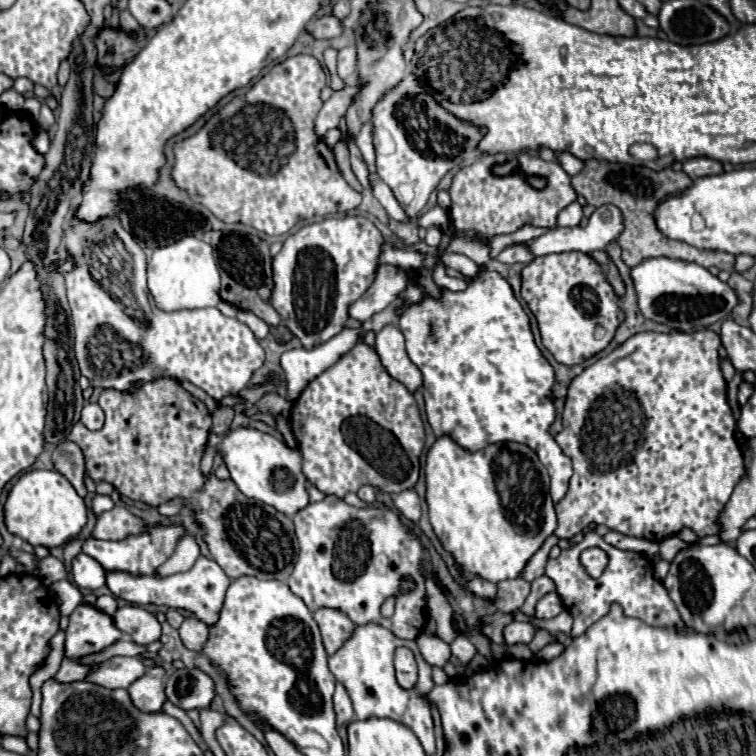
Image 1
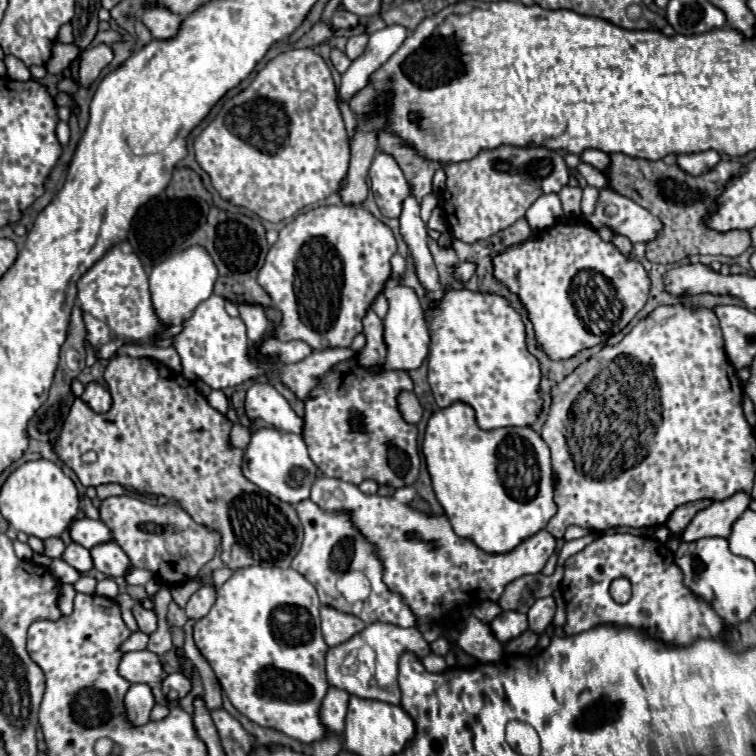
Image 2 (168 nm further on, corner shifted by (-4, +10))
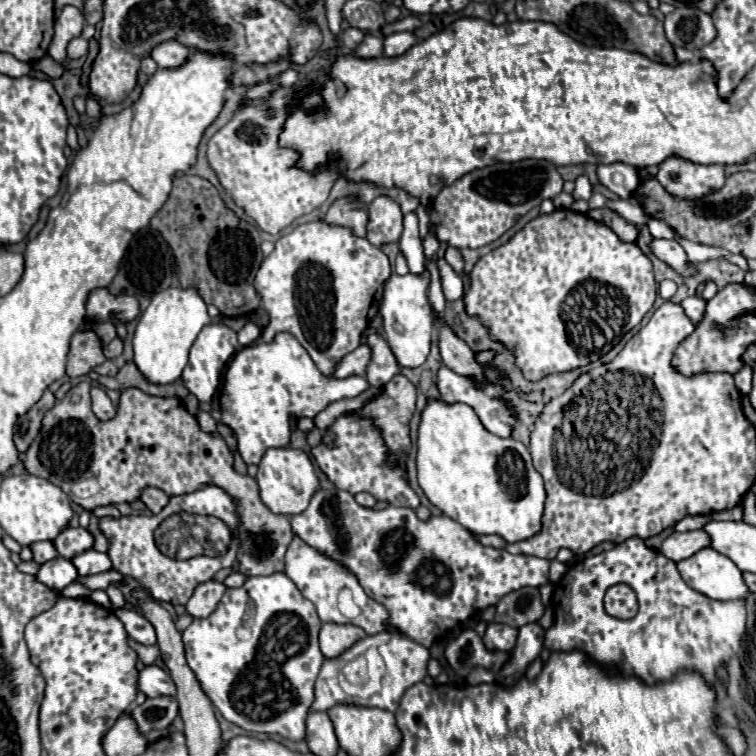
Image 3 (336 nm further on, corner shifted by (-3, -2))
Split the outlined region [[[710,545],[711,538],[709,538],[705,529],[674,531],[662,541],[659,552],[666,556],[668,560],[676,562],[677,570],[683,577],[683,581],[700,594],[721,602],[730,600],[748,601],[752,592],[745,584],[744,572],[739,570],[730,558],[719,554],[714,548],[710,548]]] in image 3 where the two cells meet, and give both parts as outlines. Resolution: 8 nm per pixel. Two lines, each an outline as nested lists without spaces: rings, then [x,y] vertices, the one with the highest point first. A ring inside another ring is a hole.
[[[705,529],[674,531],[662,541],[659,552],[666,556],[668,560],[677,563],[685,558],[690,558],[699,550],[708,548],[710,545],[711,538],[709,538]]]
[[[703,548],[703,550],[699,550],[690,558],[677,562],[676,565],[680,576],[683,577],[683,581],[693,590],[708,596],[708,598],[721,602],[728,602],[730,600],[746,602],[750,598],[752,592],[749,591],[747,584],[745,584],[744,572],[739,570],[730,558],[719,554],[714,548]]]

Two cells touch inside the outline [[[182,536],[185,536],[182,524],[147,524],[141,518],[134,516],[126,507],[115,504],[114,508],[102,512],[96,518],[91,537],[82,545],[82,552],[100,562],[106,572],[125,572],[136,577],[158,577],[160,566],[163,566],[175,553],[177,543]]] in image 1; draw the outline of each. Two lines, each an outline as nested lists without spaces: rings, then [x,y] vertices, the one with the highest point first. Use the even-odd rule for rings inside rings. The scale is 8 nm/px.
[[[115,504],[111,510],[102,512],[96,518],[91,538],[96,540],[122,540],[130,534],[140,534],[147,529],[147,523],[134,516],[126,507]]]
[[[147,524],[145,532],[130,534],[122,540],[96,540],[90,537],[84,541],[82,552],[100,562],[106,572],[125,572],[136,577],[158,577],[160,566],[175,553],[182,536],[185,536],[182,524]]]

